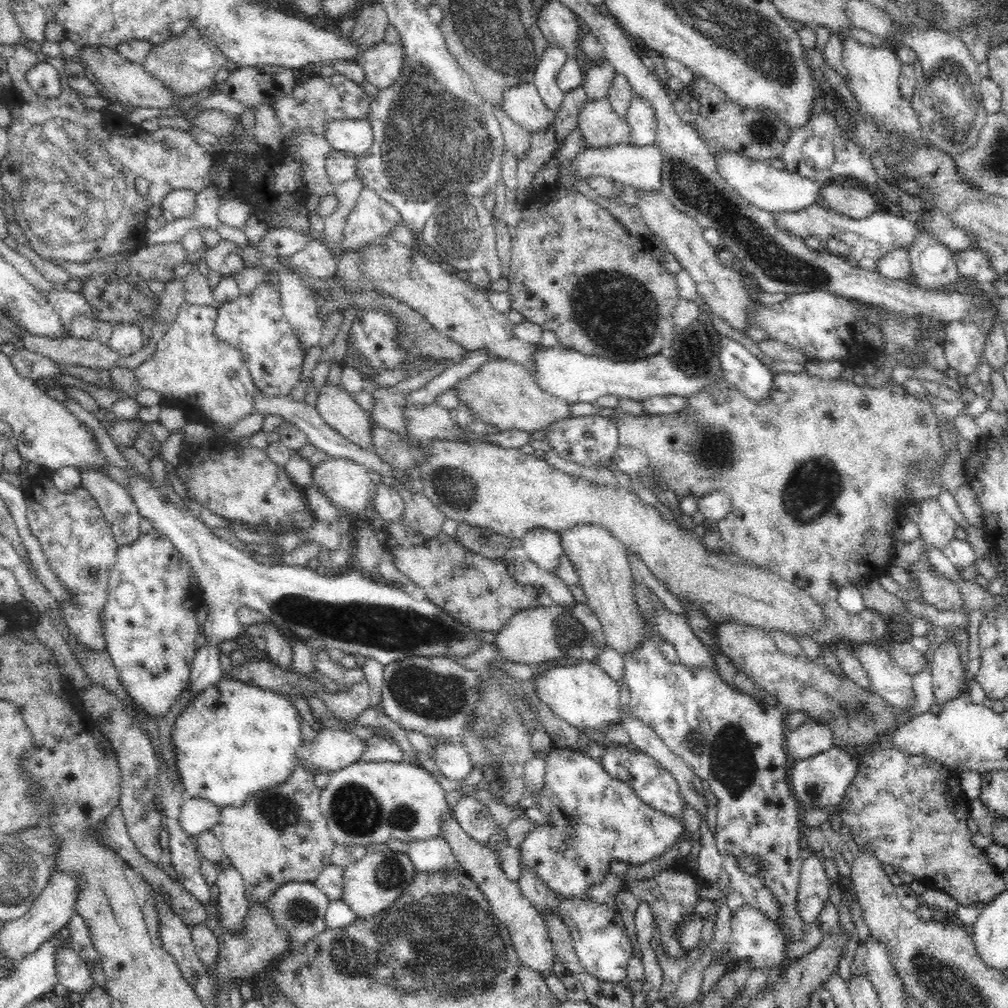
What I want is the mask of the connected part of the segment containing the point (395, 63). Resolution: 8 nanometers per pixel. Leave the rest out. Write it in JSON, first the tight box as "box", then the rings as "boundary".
{"box":[362,42,405,89],"boundary":[[[381,42],[365,52],[362,66],[367,81],[378,89],[390,87],[401,79],[405,54],[401,44]]]}

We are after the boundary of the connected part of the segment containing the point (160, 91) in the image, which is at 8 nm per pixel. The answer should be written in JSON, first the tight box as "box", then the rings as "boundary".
{"box":[79,47,176,109],"boundary":[[[90,47],[79,52],[79,60],[90,66],[94,79],[102,88],[105,88],[117,98],[117,102],[132,108],[157,108],[169,109],[176,100],[172,91],[153,78],[143,68],[143,64],[129,62],[123,58],[116,50],[107,47]]]}

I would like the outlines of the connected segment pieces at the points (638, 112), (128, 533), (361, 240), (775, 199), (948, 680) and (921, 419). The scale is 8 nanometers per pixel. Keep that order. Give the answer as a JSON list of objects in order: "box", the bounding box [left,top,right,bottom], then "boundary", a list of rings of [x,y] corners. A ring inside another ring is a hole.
[{"box":[625,94,658,146],"boundary":[[[635,94],[629,102],[625,121],[630,128],[630,144],[652,146],[658,134],[658,119],[653,104],[644,95]]]},{"box":[80,469,141,547],"boundary":[[[91,469],[82,474],[80,486],[96,499],[118,547],[134,545],[141,536],[141,516],[128,491]]]},{"box":[326,188,404,256],"boundary":[[[363,188],[361,191],[360,191],[360,195],[359,197],[357,198],[357,204],[356,206],[354,206],[354,208],[352,208],[352,212],[350,212],[350,214],[348,214],[348,218],[346,218],[346,224],[344,224],[344,238],[342,238],[342,242],[338,242],[338,244],[336,244],[336,246],[332,246],[332,248],[329,248],[329,246],[327,246],[326,244],[326,247],[328,247],[328,249],[330,249],[330,252],[332,252],[332,254],[334,254],[334,256],[336,255],[339,255],[339,254],[344,254],[344,252],[346,252],[347,250],[358,250],[358,248],[360,248],[360,246],[366,246],[366,244],[370,244],[370,242],[376,242],[376,240],[380,240],[380,238],[384,238],[384,236],[391,236],[391,233],[392,232],[392,228],[394,228],[394,226],[396,226],[396,224],[403,224],[404,225],[404,219],[402,219],[402,217],[400,217],[400,213],[390,204],[386,203],[386,201],[384,201],[384,199],[382,199],[382,197],[378,196],[378,193],[376,193],[376,191],[374,191],[374,189],[370,189],[370,188]]]},{"box":[714,150,825,213],"boundary":[[[720,150],[714,154],[714,159],[719,169],[719,174],[728,182],[728,185],[750,204],[773,213],[798,212],[814,206],[820,199],[822,188],[825,184],[798,174],[790,174],[785,170],[773,168],[767,161],[756,161],[740,154],[728,153]]]},{"box":[930,627,964,706],"boundary":[[[952,627],[942,629],[938,633],[937,639],[944,638],[944,645],[937,651],[937,656],[930,659],[933,676],[933,696],[934,702],[938,706],[944,706],[946,702],[954,700],[960,696],[960,686],[963,682],[964,670],[960,667],[960,657],[958,657],[958,647],[955,642],[948,640],[951,632],[957,631]]]},{"box":[604,371,950,642],"boundary":[[[772,371],[772,377],[774,377],[774,384],[772,384],[768,402],[756,402],[746,398],[744,393],[740,392],[731,382],[720,378],[706,392],[700,392],[700,394],[692,397],[685,397],[686,408],[682,412],[678,412],[678,414],[672,414],[672,416],[668,414],[668,416],[649,415],[636,417],[633,414],[626,414],[623,410],[616,407],[614,414],[605,415],[604,417],[610,418],[616,424],[619,446],[640,449],[640,452],[646,454],[646,457],[654,458],[660,464],[672,464],[670,480],[682,480],[682,482],[672,482],[672,484],[668,484],[668,487],[664,485],[664,488],[674,491],[679,497],[687,494],[702,496],[715,490],[726,491],[726,493],[730,494],[730,500],[732,501],[731,512],[726,515],[726,518],[718,522],[722,541],[739,558],[748,559],[751,563],[766,567],[767,570],[775,572],[787,582],[796,584],[801,590],[808,592],[811,598],[816,600],[817,604],[822,606],[822,610],[824,610],[828,620],[826,620],[824,628],[816,630],[816,642],[830,642],[832,638],[864,642],[864,639],[887,636],[887,630],[885,629],[887,625],[886,616],[874,611],[874,614],[871,617],[868,616],[868,620],[866,620],[866,616],[862,618],[858,614],[849,613],[837,601],[838,594],[844,586],[854,585],[856,580],[862,580],[866,576],[879,578],[887,572],[886,568],[891,565],[892,558],[896,556],[897,546],[893,545],[893,530],[896,526],[899,526],[901,517],[899,512],[897,512],[899,510],[898,504],[900,504],[901,494],[906,489],[910,493],[910,498],[914,501],[929,498],[938,499],[939,494],[944,491],[940,480],[940,471],[942,469],[940,462],[945,460],[950,454],[950,450],[944,448],[940,441],[939,422],[934,414],[934,405],[926,398],[920,400],[916,394],[908,394],[908,390],[902,384],[894,384],[894,382],[888,382],[882,388],[866,388],[866,384],[858,386],[853,380],[845,378],[828,380],[814,377],[806,373],[806,371],[799,373],[775,373]]]}]

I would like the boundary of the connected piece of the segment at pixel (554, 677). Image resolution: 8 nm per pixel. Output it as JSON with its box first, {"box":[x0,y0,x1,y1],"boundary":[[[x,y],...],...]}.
{"box":[532,661,620,732],"boundary":[[[580,661],[576,666],[553,666],[549,669],[538,673],[533,667],[535,673],[532,675],[534,679],[536,693],[545,705],[548,705],[556,716],[566,721],[570,726],[575,726],[578,730],[584,730],[588,726],[588,730],[594,732],[604,732],[608,726],[620,726],[620,688],[618,683],[614,681],[598,664]]]}

